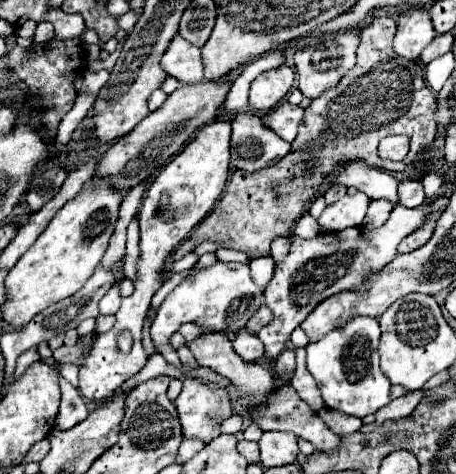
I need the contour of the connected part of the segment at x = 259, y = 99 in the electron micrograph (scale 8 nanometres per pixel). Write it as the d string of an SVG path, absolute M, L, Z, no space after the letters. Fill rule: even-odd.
M280 65L278 69L260 73L250 87L250 107L256 111L270 111L292 89L294 69Z

